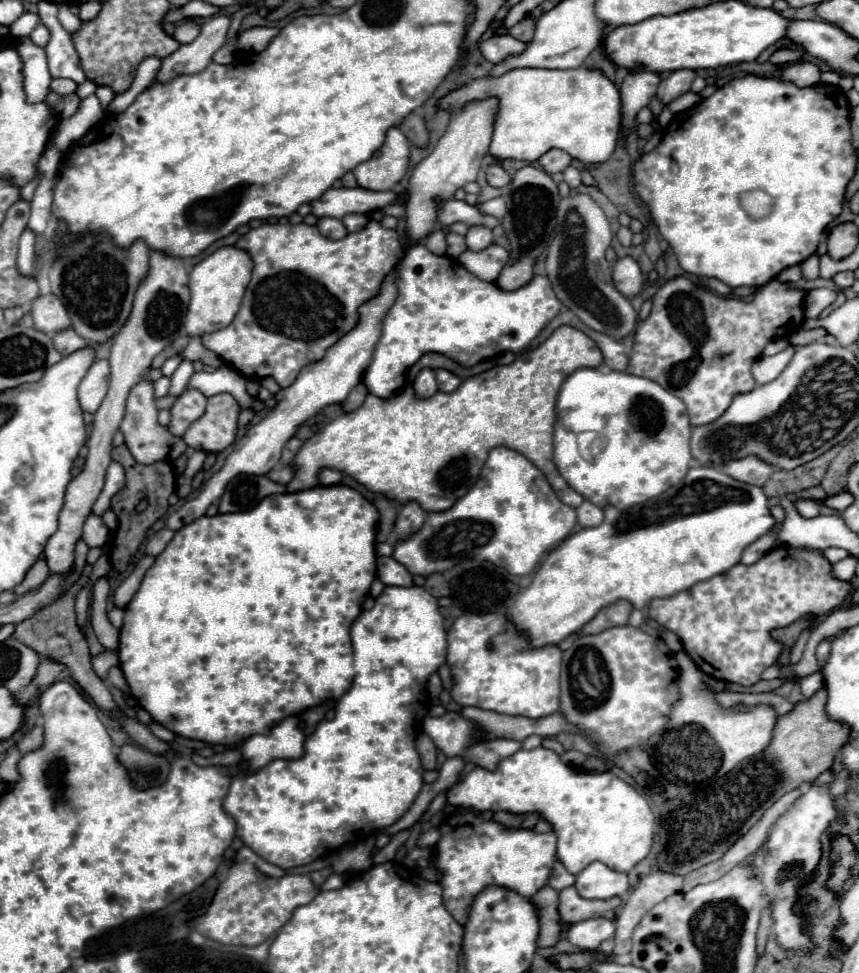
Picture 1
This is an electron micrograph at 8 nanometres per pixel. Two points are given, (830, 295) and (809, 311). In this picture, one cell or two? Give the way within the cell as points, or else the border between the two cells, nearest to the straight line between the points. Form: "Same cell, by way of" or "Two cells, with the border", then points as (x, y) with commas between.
Same cell, by way of (819, 304)

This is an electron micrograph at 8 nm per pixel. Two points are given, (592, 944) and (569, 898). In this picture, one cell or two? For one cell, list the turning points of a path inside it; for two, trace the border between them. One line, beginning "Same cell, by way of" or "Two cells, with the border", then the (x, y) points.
Two cells, with the border (567, 927), (569, 925), (576, 924), (576, 922), (583, 922), (584, 920), (589, 920), (590, 918), (606, 917), (609, 919), (615, 919)

